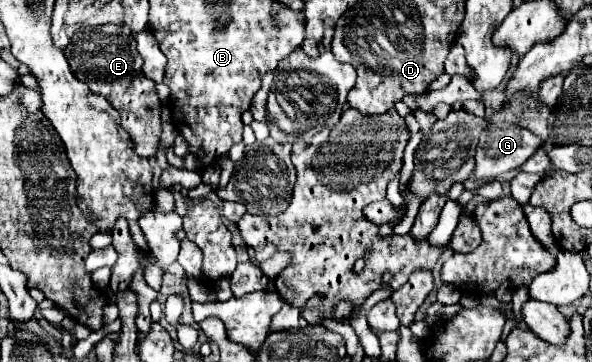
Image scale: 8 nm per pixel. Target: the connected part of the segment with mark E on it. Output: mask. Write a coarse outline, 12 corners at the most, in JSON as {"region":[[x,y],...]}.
{"region":[[88,24],[64,50],[136,144],[160,150],[160,98],[134,36]]}

